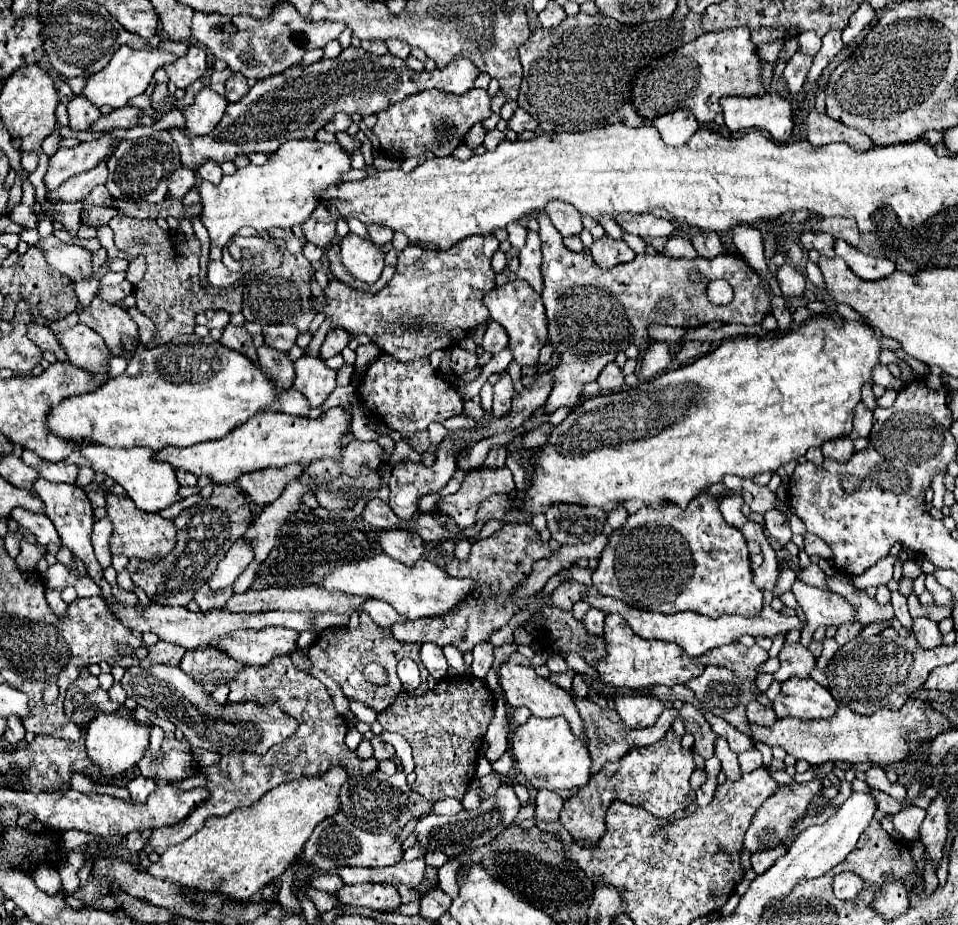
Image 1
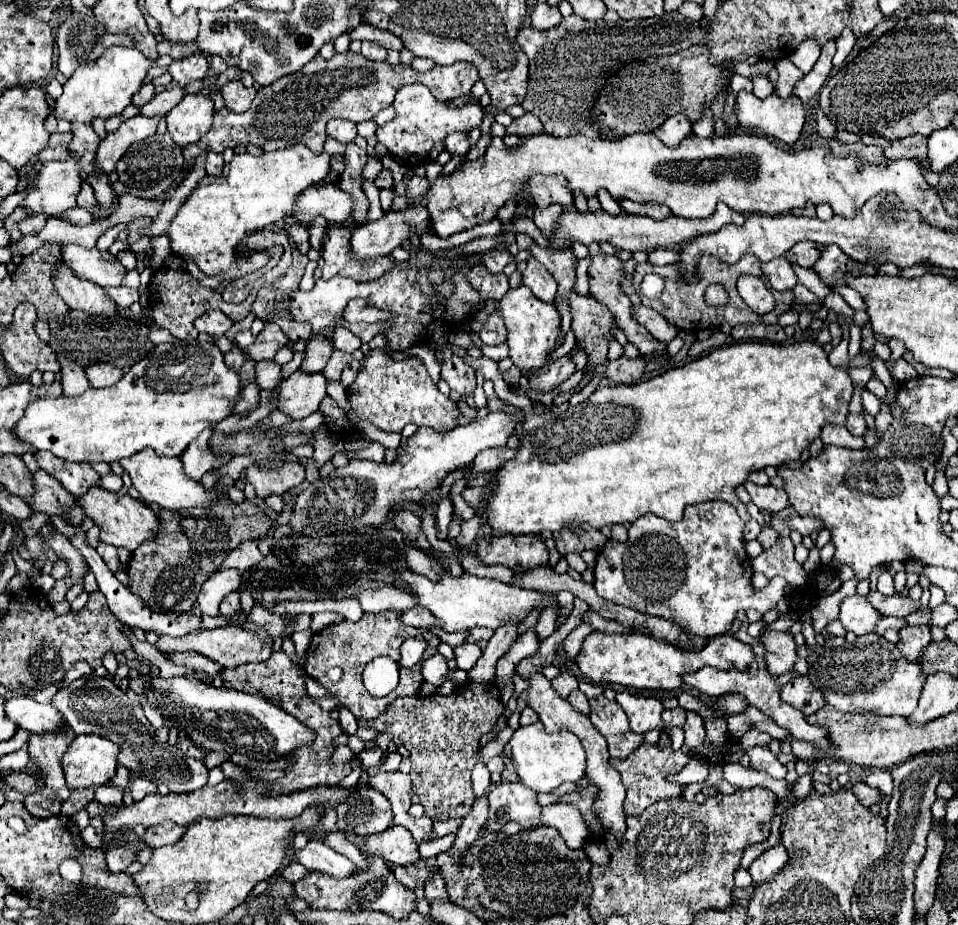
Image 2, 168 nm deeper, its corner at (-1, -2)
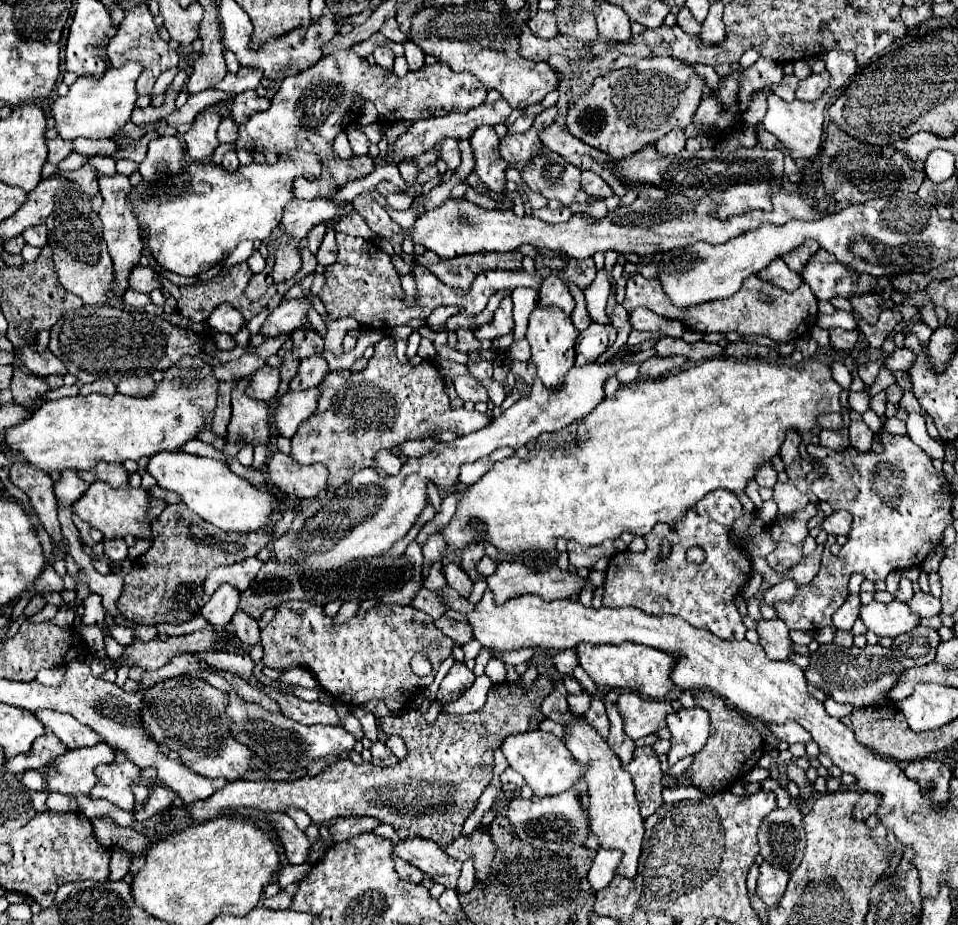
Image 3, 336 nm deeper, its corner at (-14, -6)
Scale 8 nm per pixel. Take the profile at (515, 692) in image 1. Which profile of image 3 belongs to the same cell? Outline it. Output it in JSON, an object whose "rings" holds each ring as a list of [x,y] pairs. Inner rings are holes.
{"rings":[[[573,715],[573,721],[565,725],[565,737],[563,737],[567,749],[571,755],[585,763],[589,769],[585,771],[583,779],[587,781],[589,789],[589,819],[591,827],[595,827],[595,835],[599,835],[601,847],[607,849],[621,849],[625,855],[619,863],[617,873],[623,877],[635,877],[637,875],[637,859],[641,853],[641,839],[643,839],[643,817],[639,815],[639,805],[635,799],[635,785],[631,781],[631,775],[623,771],[619,757],[611,751],[607,741],[583,719],[583,715]]]}

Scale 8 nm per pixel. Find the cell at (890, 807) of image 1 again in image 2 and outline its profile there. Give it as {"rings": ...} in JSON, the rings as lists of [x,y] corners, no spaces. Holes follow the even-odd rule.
{"rings":[[[854,783],[852,785],[852,793],[858,797],[858,801],[864,805],[864,807],[870,807],[874,803],[880,803],[880,795],[878,795],[878,789],[872,789],[870,785],[866,783]]]}

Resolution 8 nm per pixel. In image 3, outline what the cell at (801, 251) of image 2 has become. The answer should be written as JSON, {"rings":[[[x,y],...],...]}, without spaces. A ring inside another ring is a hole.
{"rings":[[[805,243],[803,247],[797,247],[795,251],[791,251],[791,255],[787,255],[787,259],[783,259],[795,273],[801,273],[803,267],[809,263],[809,259],[819,251],[819,243]]]}

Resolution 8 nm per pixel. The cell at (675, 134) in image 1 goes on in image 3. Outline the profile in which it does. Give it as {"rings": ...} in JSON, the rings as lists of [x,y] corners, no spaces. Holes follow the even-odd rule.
{"rings":[[[671,129],[663,139],[657,141],[657,151],[661,155],[669,155],[669,153],[679,153],[685,147],[685,133],[683,129]]]}

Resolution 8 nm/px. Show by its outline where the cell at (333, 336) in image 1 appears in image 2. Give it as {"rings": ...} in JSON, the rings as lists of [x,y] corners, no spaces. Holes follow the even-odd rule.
{"rings":[[[312,335],[312,339],[306,343],[304,361],[300,365],[300,371],[304,373],[320,373],[324,365],[328,363],[332,355],[332,341],[328,337]]]}

